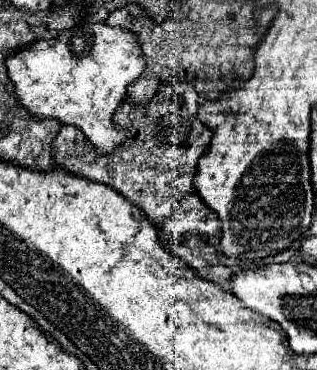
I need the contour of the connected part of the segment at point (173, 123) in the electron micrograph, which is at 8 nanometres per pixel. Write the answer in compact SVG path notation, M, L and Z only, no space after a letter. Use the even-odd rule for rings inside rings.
M191 83L163 85L147 105L121 103L115 111L115 127L129 131L129 135L111 153L97 155L77 127L63 125L51 143L53 163L71 175L119 191L151 219L165 245L179 247L189 237L213 237L219 233L219 217L209 211L193 189L197 161L211 141L211 131L197 119L197 109L199 95Z

